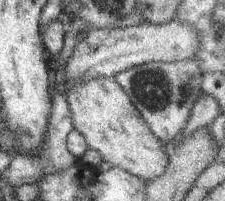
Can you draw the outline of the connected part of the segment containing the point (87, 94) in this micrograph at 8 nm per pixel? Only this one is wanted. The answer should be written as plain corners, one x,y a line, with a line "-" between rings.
113,77
73,82
65,96
74,130
85,138
89,149
95,150
103,161
145,180
145,183
165,172
170,158
165,146
153,136

